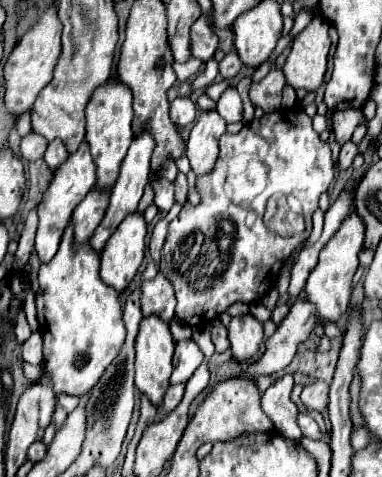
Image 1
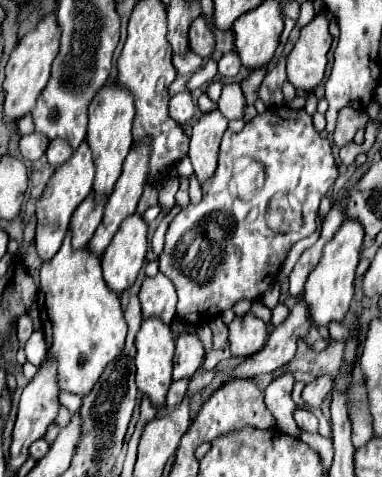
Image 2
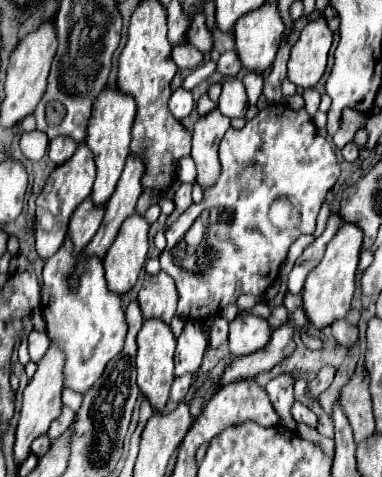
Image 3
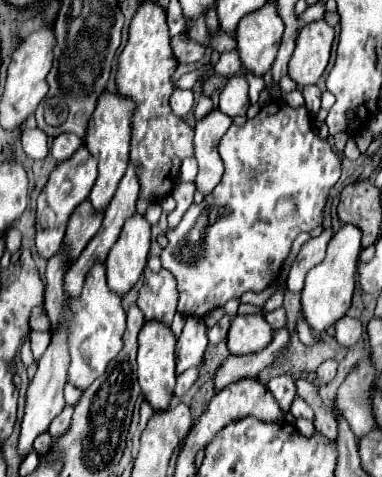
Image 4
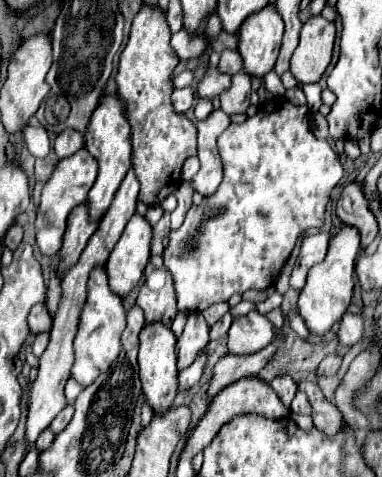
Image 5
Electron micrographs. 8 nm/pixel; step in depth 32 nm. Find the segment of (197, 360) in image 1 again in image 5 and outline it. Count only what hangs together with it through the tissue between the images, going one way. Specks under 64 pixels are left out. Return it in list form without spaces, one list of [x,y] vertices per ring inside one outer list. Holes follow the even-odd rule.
[[[190,314],[188,316],[184,332],[182,332],[182,336],[178,338],[178,344],[176,344],[178,370],[188,368],[202,354],[202,350],[208,344],[208,330],[210,328],[208,328],[204,316],[200,316],[200,314]]]

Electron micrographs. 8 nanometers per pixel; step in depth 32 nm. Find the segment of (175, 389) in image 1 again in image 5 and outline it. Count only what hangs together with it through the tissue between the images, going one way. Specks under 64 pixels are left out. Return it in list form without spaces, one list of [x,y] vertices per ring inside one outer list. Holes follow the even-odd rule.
[[[206,350],[202,352],[202,356],[200,356],[190,368],[186,368],[186,370],[182,370],[182,372],[178,374],[178,392],[184,392],[184,390],[192,388],[192,386],[200,380],[204,364],[206,364]]]

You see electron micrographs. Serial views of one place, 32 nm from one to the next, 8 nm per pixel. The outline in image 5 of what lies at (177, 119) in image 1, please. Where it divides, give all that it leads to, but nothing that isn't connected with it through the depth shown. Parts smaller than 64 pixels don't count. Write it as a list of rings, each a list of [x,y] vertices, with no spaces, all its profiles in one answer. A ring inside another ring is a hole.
[[[182,88],[182,90],[174,90],[172,92],[172,106],[174,106],[174,112],[178,114],[186,114],[186,110],[190,110],[194,104],[194,92],[192,88]]]

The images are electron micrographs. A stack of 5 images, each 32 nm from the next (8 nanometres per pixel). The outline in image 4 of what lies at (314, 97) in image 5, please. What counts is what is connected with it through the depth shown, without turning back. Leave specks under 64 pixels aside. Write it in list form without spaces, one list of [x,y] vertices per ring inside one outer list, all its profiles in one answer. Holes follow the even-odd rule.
[[[306,86],[304,90],[302,90],[302,94],[304,94],[304,100],[306,100],[306,108],[308,108],[308,112],[312,112],[312,116],[316,116],[316,112],[320,110],[320,90],[318,90],[318,86]]]

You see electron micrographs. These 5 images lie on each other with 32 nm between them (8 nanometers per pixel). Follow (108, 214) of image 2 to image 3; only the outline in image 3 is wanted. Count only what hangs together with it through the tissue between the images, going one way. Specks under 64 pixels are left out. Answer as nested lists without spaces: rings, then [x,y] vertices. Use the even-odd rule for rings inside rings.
[[[128,156],[124,172],[118,180],[118,186],[110,200],[106,202],[104,210],[104,220],[90,240],[90,244],[84,248],[88,256],[98,256],[104,258],[108,246],[114,242],[122,222],[134,214],[136,210],[136,200],[142,194],[142,176],[144,176],[144,158],[142,156]]]

